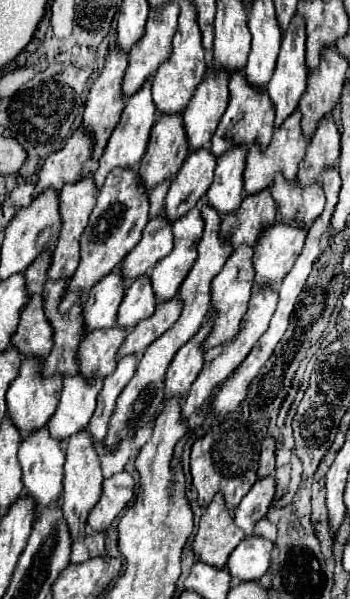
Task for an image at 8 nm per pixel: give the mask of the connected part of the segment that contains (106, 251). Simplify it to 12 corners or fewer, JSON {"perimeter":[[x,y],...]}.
{"perimeter":[[112,170],[58,312],[80,304],[142,238],[148,194]]}

